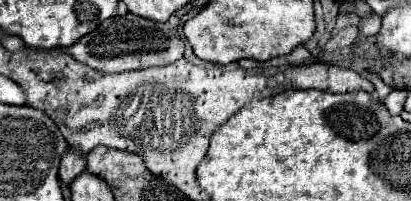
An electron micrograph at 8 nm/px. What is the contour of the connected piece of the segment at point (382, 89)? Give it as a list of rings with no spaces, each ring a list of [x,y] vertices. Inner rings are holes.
[[[362,73],[362,75],[364,75],[368,81],[372,81],[372,83],[374,83],[374,87],[376,87],[376,95],[378,95],[378,99],[380,99],[380,101],[382,101],[388,93],[392,93],[392,91],[394,91],[392,87],[388,87],[386,83],[382,83],[382,81],[378,79],[378,75],[370,75],[370,73]]]

